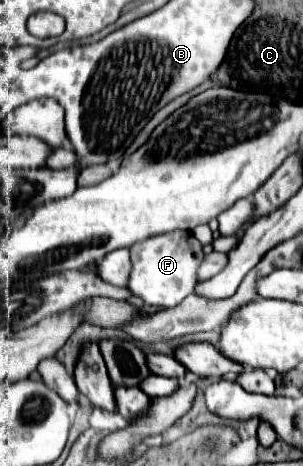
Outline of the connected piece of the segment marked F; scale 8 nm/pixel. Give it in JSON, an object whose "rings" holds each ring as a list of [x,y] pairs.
{"rings":[[[171,231],[163,235],[155,235],[131,245],[131,277],[129,289],[133,295],[141,297],[145,305],[171,309],[179,305],[187,295],[193,293],[193,285],[197,285],[197,267],[203,259],[201,243],[193,237],[191,231]]]}

